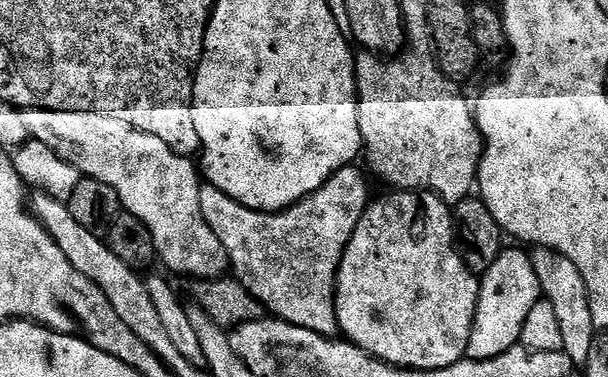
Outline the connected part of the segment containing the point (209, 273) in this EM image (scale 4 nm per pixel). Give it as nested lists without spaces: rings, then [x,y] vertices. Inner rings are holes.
[[[29,108],[23,112],[23,117],[30,139],[49,146],[49,150],[65,158],[65,162],[72,164],[84,177],[105,182],[105,186],[113,186],[113,190],[117,190],[124,213],[141,218],[141,222],[149,226],[159,251],[158,259],[161,264],[163,260],[169,271],[180,272],[183,276],[196,276],[194,279],[199,282],[222,277],[226,273],[223,271],[228,271],[227,250],[201,210],[201,172],[194,159],[177,154],[168,144],[161,142],[161,138],[137,130],[125,122],[125,118],[117,118],[113,114]]]

